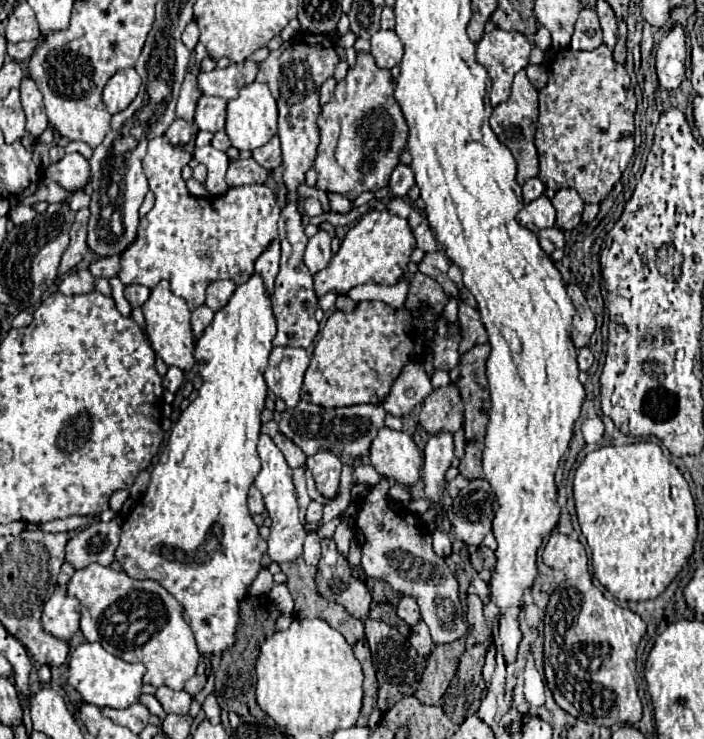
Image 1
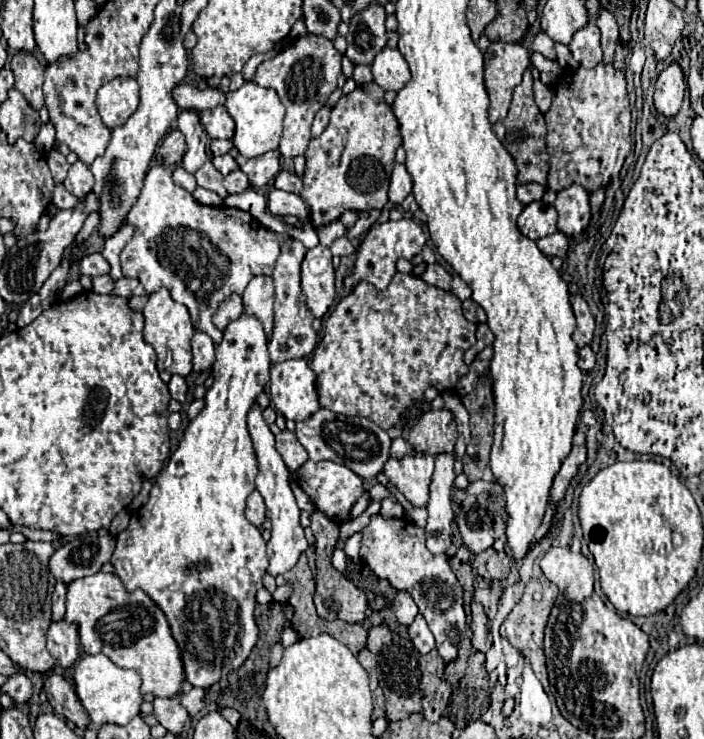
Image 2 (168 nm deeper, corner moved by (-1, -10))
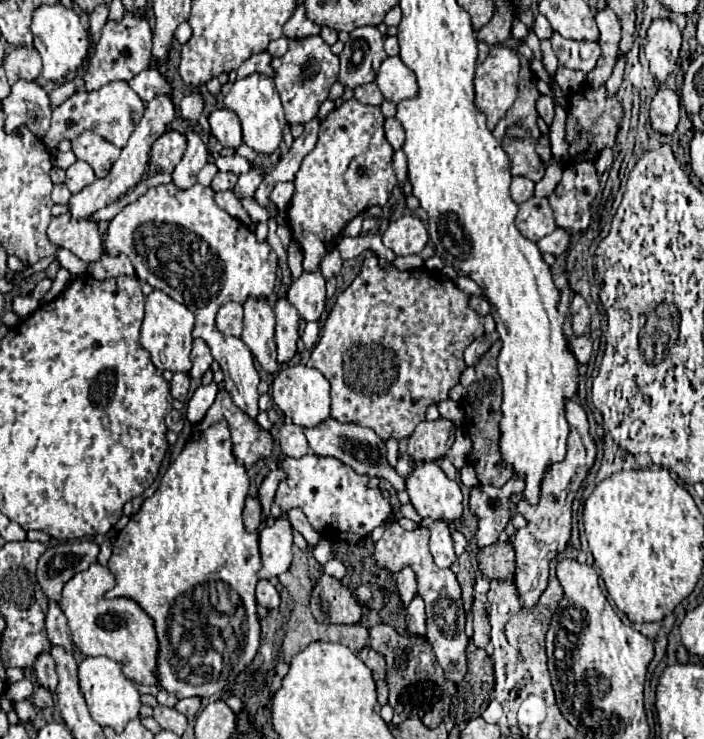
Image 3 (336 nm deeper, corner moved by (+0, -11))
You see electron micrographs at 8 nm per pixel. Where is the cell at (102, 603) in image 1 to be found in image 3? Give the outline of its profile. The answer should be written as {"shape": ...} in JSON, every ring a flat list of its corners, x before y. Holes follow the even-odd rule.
{"shape":[[98,562,92,564,88,570,74,574,64,584,60,608,68,618,72,640,84,656,106,656,114,662,126,658,126,668,122,668,122,672,128,678,142,684,158,684,156,680,158,640,154,624,150,616,134,600,128,598,106,600,104,594,114,584,116,584,114,576,108,572,108,568,100,566]]}

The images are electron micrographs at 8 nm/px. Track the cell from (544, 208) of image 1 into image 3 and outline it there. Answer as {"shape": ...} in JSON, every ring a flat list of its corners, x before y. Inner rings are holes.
{"shape":[[532,196,530,200,522,202,516,214,516,228,532,242,538,242,540,238,554,232,556,224,548,198]]}

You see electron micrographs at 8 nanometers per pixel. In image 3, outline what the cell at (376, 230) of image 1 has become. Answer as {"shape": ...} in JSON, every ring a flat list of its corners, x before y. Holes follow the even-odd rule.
{"shape":[[402,216,396,222,390,222,382,242,386,248,394,250,396,256,420,254,428,242,428,232,418,216]]}

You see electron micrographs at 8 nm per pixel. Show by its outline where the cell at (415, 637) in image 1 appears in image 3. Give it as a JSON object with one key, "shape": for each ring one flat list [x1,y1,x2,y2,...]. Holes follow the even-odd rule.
{"shape":[[416,594,414,600,406,606,406,622,412,634,418,634,418,636,426,634,426,612,424,612,422,596]]}

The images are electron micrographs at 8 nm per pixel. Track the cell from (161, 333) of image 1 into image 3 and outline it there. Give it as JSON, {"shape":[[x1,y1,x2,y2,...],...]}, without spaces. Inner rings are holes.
{"shape":[[154,290,150,296,146,296,146,314,140,328,140,344,144,350,150,352,150,358,156,368,172,372,190,372,192,328,194,328,194,314,184,304,178,304,162,290]]}

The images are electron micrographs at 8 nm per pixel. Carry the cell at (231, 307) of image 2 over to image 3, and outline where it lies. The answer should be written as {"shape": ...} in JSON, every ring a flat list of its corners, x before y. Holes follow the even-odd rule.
{"shape":[[228,302,216,314,216,326,224,336,242,334,242,304]]}

